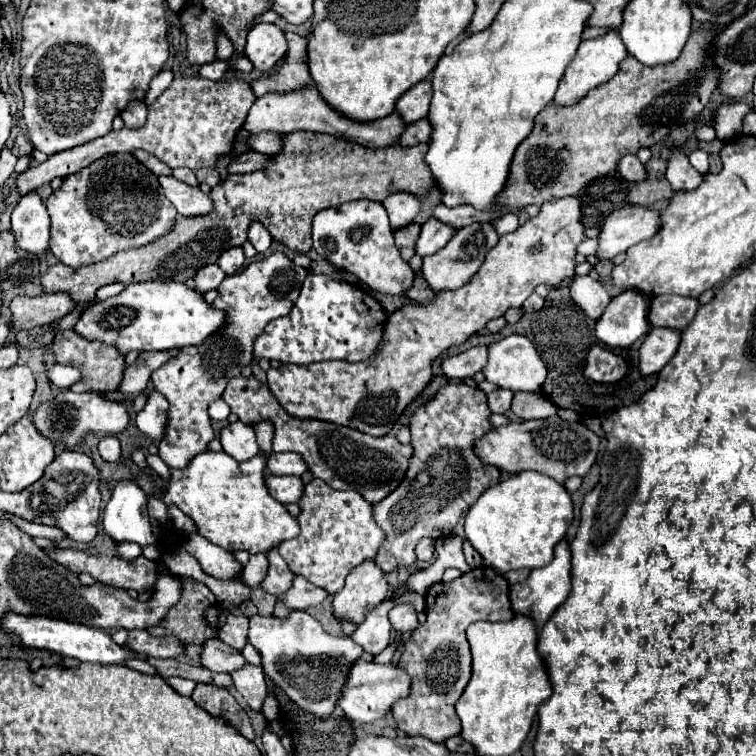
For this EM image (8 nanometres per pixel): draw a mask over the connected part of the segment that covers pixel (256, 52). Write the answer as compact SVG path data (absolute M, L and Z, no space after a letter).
M258 23L248 33L246 57L258 71L270 71L286 55L284 31L274 23Z

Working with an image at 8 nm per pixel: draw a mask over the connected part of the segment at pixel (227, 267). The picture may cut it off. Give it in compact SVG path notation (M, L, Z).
M232 247L232 249L226 249L220 259L218 259L218 265L220 269L226 273L226 275L234 275L238 271L244 269L244 263L246 263L246 257L242 253L242 247Z

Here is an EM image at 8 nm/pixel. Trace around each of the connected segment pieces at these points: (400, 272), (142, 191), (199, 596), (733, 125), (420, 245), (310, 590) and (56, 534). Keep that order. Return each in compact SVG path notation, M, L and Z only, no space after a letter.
M360 199L318 211L314 215L314 251L336 267L356 275L360 283L378 295L406 295L412 287L414 271L400 257L386 209L378 201Z
M116 153L112 157L102 157L90 163L88 167L80 169L78 173L64 177L62 187L52 191L52 195L46 199L46 207L52 217L50 251L68 267L92 265L108 259L112 253L132 247L142 247L168 233L176 221L176 209L172 209L172 203L164 197L158 177L130 153Z
M176 575L176 579L182 585L180 601L168 609L162 625L156 625L154 629L162 629L166 635L176 635L186 641L186 645L202 645L218 635L216 629L212 629L202 617L208 607L216 605L216 597L204 583L198 583L192 577Z
M732 99L728 103L722 103L714 117L714 129L716 129L718 139L730 141L730 139L738 137L742 133L742 119L748 111L750 111L750 107L740 99L736 99L734 103L732 103Z
M430 217L422 225L422 233L416 243L416 253L422 257L436 253L450 241L450 237L454 233L456 233L456 229L452 229L452 225L440 225L440 221L432 221L432 217Z
M294 577L294 583L288 593L280 595L280 601L286 601L290 609L308 609L312 605L322 603L328 597L328 593L322 587L312 585L304 577Z
M8 513L8 517L14 517L12 521L16 521L22 531L32 533L32 537L48 537L48 539L52 539L52 541L64 541L64 539L66 539L66 533L64 533L60 527L56 527L56 525L30 523L30 521L24 521L24 519L20 519L20 517L12 515L12 513Z

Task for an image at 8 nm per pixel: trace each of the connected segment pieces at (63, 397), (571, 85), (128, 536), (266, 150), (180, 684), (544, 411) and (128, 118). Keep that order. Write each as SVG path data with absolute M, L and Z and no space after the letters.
M64 389L52 401L44 401L36 407L32 423L38 433L54 443L54 447L64 445L64 449L74 449L90 431L104 435L122 433L130 423L130 415L120 401L110 401L98 393L72 393L70 389Z
M608 29L606 35L600 35L596 39L590 39L590 41L582 41L580 43L580 49L574 57L574 61L568 65L562 81L560 81L560 87L556 91L556 97L554 97L554 103L556 105L574 105L578 99L582 99L590 89L610 81L616 73L618 73L618 65L620 61L628 55L628 49L624 45L624 41L620 41L620 35L616 29Z
M134 479L118 481L104 509L104 529L116 541L134 541L144 545L156 543L148 519L148 497Z
M254 133L248 137L248 147L252 151L264 153L264 155L278 153L282 147L282 135L278 135L278 133Z
M168 677L166 679L168 681L168 685L176 691L176 693L180 693L180 695L190 695L192 691L194 691L194 687L196 687L196 683L194 681L188 681L188 679L180 679L180 677Z
M514 393L510 411L518 419L544 419L556 415L556 405L536 393Z
M134 101L128 105L128 109L124 109L122 113L122 119L124 119L124 125L128 129L138 129L146 123L146 105L142 101Z

